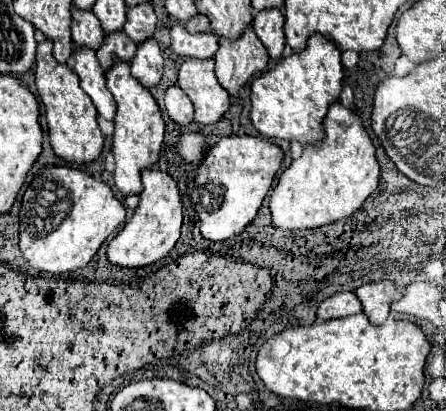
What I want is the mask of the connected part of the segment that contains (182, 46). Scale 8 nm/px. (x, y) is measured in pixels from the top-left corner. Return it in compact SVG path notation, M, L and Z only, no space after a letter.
M175 24L171 28L171 48L183 58L207 60L215 56L219 42L213 34L189 34L181 24Z

